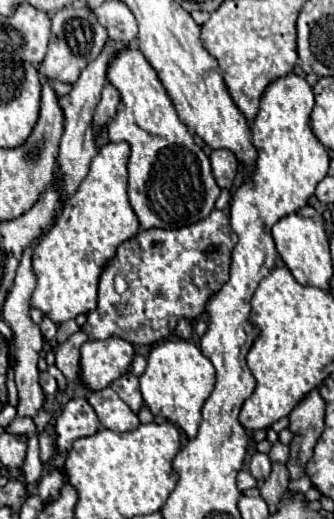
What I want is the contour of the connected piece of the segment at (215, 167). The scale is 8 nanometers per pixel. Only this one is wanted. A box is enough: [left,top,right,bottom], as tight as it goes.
[209,149,239,189]

